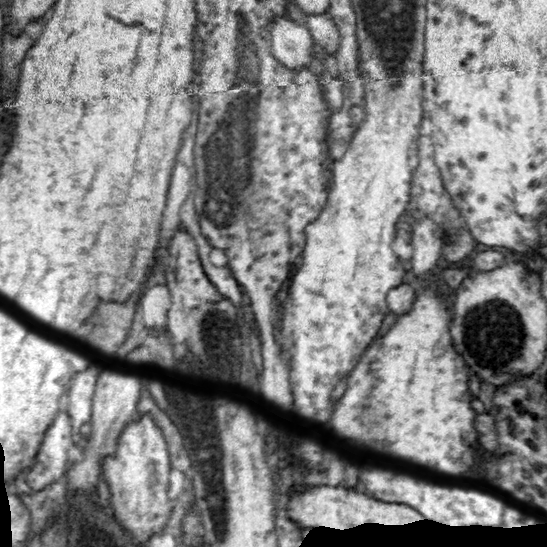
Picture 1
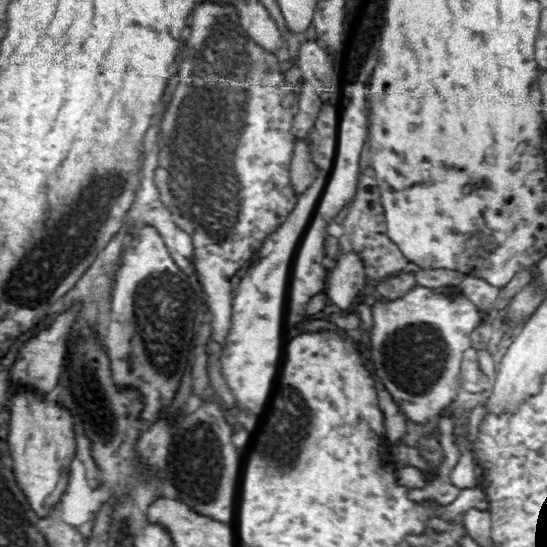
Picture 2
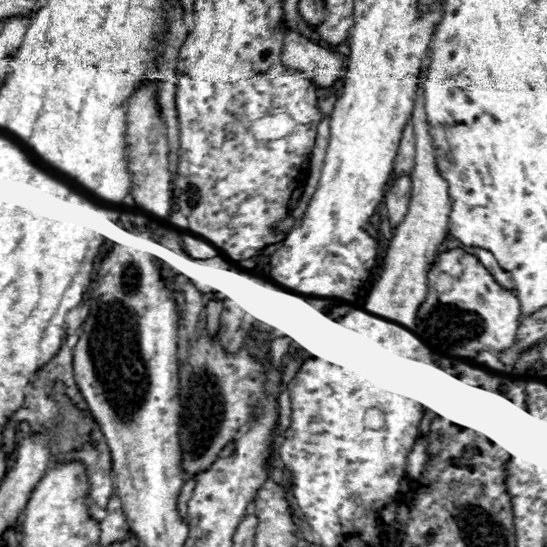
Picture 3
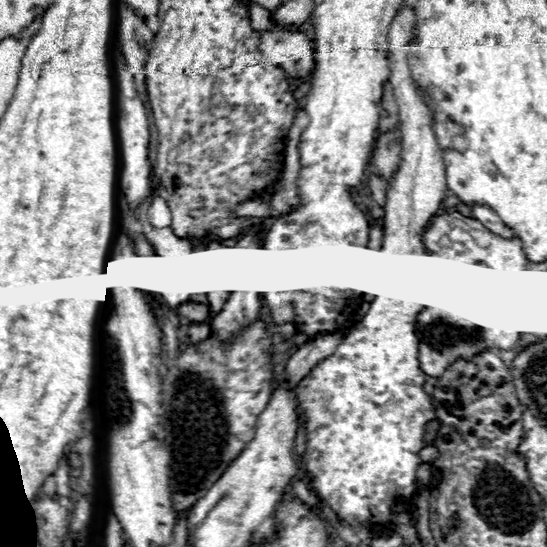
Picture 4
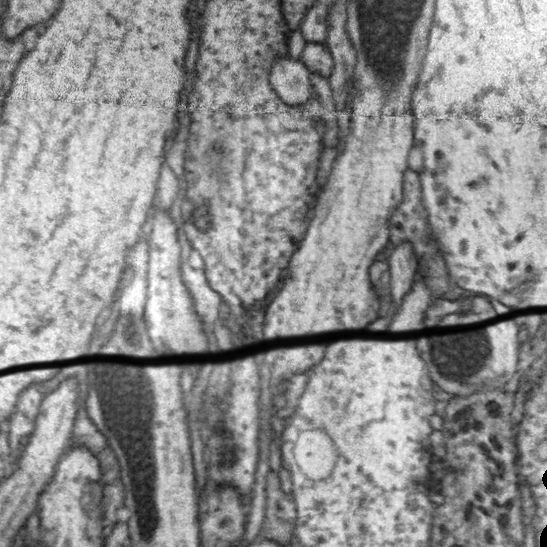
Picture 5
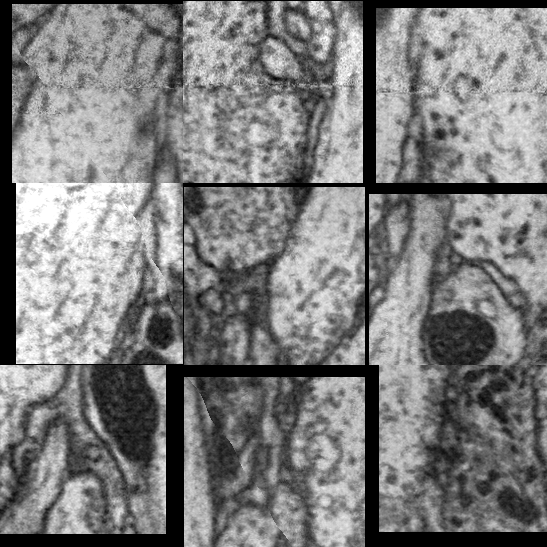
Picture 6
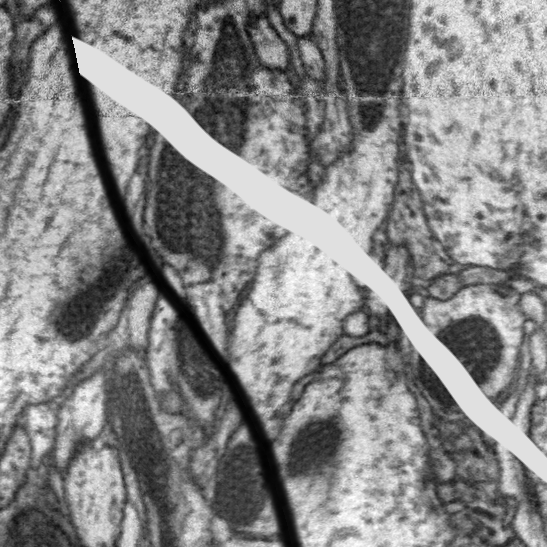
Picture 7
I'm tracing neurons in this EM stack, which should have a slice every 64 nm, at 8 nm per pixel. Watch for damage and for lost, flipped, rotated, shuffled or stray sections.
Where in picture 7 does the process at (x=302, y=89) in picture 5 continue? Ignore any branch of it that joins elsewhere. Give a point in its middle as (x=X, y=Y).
(x=275, y=54)

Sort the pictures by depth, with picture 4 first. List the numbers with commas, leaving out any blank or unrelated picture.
4, 3, 6, 5, 1, 7, 2

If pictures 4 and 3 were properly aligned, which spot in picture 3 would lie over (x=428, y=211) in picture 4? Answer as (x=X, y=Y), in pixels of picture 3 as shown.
(x=431, y=243)

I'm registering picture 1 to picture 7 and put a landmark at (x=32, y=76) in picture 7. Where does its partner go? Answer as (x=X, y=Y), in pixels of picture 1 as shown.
(x=30, y=81)

